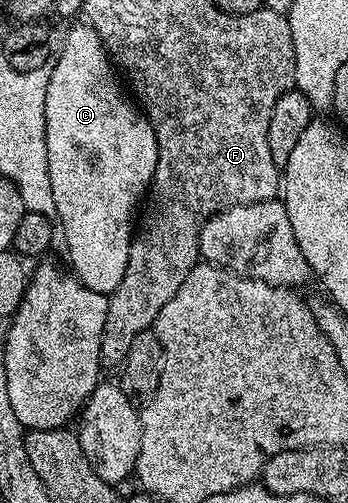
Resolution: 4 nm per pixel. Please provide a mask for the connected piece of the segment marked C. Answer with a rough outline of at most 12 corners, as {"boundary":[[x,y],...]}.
{"boundary":[[67,31],[45,89],[70,270],[110,296],[157,169],[101,37]]}

